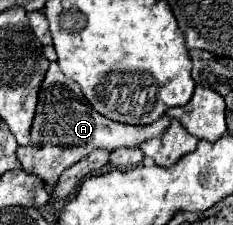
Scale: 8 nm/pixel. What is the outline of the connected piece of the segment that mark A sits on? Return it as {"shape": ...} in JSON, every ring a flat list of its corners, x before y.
{"shape":[[50,62,50,68,44,76,44,82,42,82,40,94,38,94,36,116,34,116,34,124,32,124,32,132,30,132,32,144,20,146,16,156,22,162,24,170,38,174,40,178,44,178,46,184,54,186,58,182,60,174,68,166,76,164,80,158,88,156,92,150,96,150,96,148,106,148,106,150,136,148,136,146,140,146,140,142,144,142,148,138,162,136,168,126,170,126,168,116,162,116,160,120,156,120,154,124,148,124,148,126,128,126,128,124,120,124,110,118,104,118,90,106,90,102,84,98,84,94,80,90,80,86,74,80,66,78,60,72,56,62]]}

